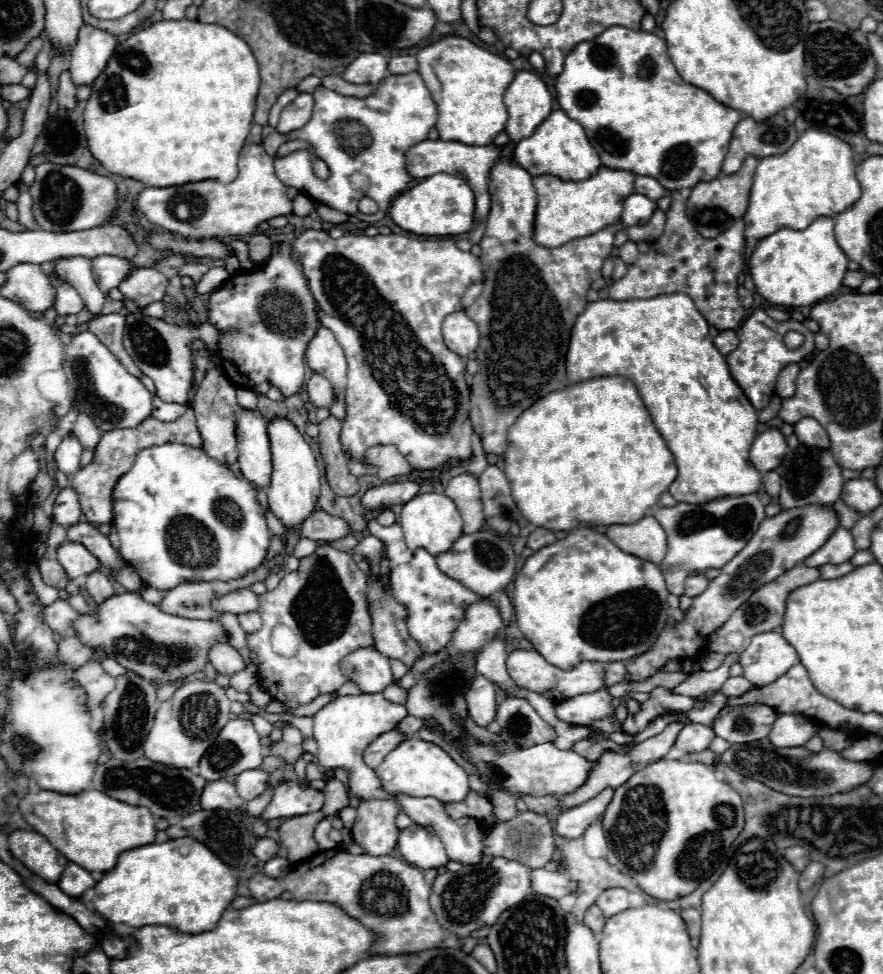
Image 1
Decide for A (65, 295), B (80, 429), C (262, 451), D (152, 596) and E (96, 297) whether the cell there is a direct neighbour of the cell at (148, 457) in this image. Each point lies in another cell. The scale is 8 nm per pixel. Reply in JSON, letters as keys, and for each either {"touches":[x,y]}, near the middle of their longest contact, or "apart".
{"A":"apart","B":"apart","C":{"touches":[248,481]},"D":{"touches":[154,587]},"E":"apart"}

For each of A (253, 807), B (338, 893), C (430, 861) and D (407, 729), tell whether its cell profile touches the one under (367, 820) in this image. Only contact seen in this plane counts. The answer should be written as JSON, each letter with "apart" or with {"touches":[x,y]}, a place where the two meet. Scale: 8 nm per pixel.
{"A":"apart","B":{"touches":[378,855]},"C":{"touches":[397,840]},"D":"apart"}

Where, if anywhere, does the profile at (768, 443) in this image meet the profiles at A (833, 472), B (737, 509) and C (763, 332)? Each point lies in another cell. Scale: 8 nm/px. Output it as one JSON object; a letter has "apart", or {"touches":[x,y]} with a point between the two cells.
{"A":{"touches":[782,459]},"B":"apart","C":"apart"}

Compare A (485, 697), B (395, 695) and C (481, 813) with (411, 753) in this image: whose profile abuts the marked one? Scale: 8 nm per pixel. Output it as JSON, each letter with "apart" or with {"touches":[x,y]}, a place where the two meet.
{"A":"apart","B":"apart","C":{"touches":[458,802]}}

